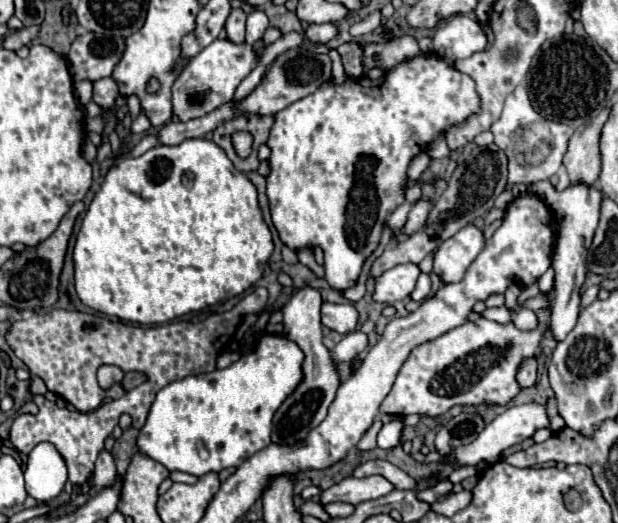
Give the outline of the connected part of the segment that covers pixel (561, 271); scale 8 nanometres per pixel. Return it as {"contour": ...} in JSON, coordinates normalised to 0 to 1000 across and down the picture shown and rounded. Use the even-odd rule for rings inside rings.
{"contour":[[[883,344],[867,348],[858,356],[864,371],[871,371],[887,398],[893,402],[900,417],[900,470],[893,489],[893,512],[900,520],[896,532],[896,585],[893,585],[893,639],[900,650],[913,650],[916,639],[929,627],[935,612],[935,585],[939,585],[939,547],[948,532],[948,478],[958,463],[961,440],[968,432],[968,405],[971,405],[971,382],[974,367],[968,359],[951,356],[922,356],[913,367],[900,367],[896,356]]]}

